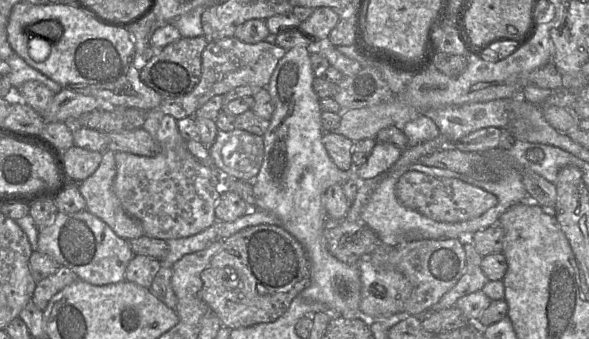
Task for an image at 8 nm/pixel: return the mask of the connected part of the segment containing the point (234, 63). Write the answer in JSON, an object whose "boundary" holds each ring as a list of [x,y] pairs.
{"boundary":[[[236,37],[223,38],[208,43],[202,53],[202,73],[197,86],[185,96],[164,99],[155,111],[170,115],[176,120],[193,117],[195,112],[216,95],[225,95],[239,86],[267,88],[271,76],[287,50],[267,41],[244,43]]]}

